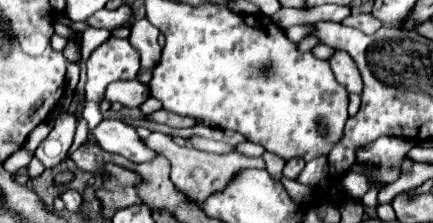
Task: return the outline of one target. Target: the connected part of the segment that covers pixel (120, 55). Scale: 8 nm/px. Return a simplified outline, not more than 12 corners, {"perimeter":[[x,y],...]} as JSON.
{"perimeter":[[110,38],[88,58],[88,140],[100,124],[96,112],[114,80],[134,80],[140,70],[128,38]]}

